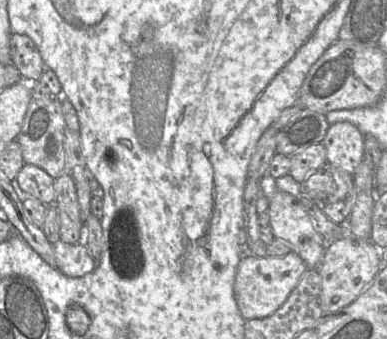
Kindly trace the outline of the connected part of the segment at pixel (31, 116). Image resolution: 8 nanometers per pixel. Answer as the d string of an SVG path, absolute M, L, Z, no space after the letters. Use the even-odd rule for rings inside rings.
M53 97L49 101L31 100L16 138L24 163L41 168L53 179L64 173L66 171L66 154L64 150L66 127L59 97Z

